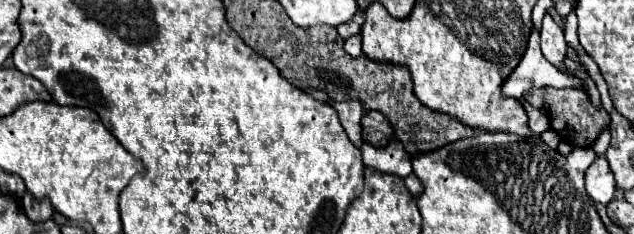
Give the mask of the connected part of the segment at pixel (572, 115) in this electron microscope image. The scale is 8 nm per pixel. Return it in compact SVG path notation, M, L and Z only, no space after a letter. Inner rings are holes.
M546 87L546 89L536 89L534 95L530 97L532 91L526 93L526 101L532 103L534 107L542 107L546 105L550 111L550 123L552 129L560 135L560 139L572 143L574 147L590 147L592 141L596 141L596 137L600 135L600 131L610 123L610 115L604 109L594 109L590 103L590 97L584 89L554 89L554 87Z

